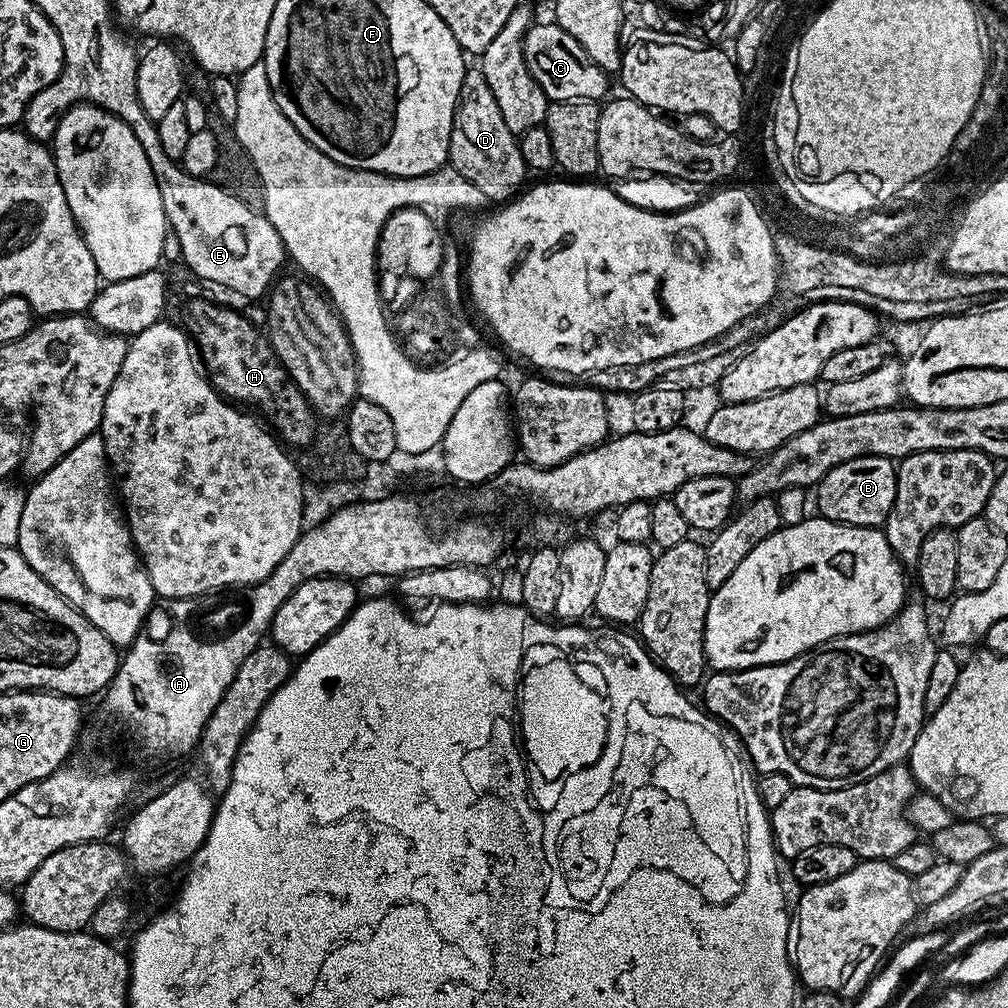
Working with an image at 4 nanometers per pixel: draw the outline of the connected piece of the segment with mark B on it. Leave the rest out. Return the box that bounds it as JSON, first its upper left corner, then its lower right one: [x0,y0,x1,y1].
[814,456,897,528]

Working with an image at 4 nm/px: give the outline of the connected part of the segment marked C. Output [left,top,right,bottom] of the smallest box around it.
[524,22,609,102]

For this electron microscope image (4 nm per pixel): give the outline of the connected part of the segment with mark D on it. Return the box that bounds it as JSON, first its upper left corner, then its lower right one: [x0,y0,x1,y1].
[448,70,526,202]

